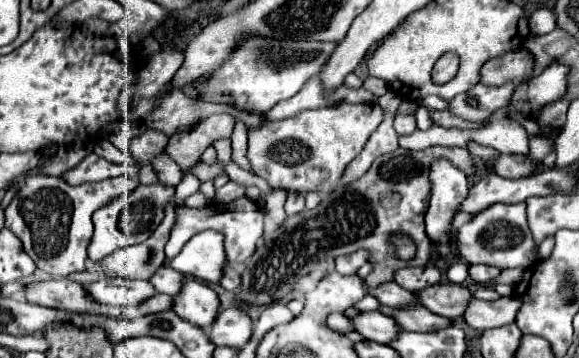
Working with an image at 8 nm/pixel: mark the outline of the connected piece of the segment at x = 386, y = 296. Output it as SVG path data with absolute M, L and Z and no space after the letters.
M397 283L379 285L379 289L375 289L375 293L371 293L371 295L377 297L381 305L387 305L387 307L393 307L393 309L401 309L401 307L409 307L409 305L417 305L419 303L417 293L405 291Z

